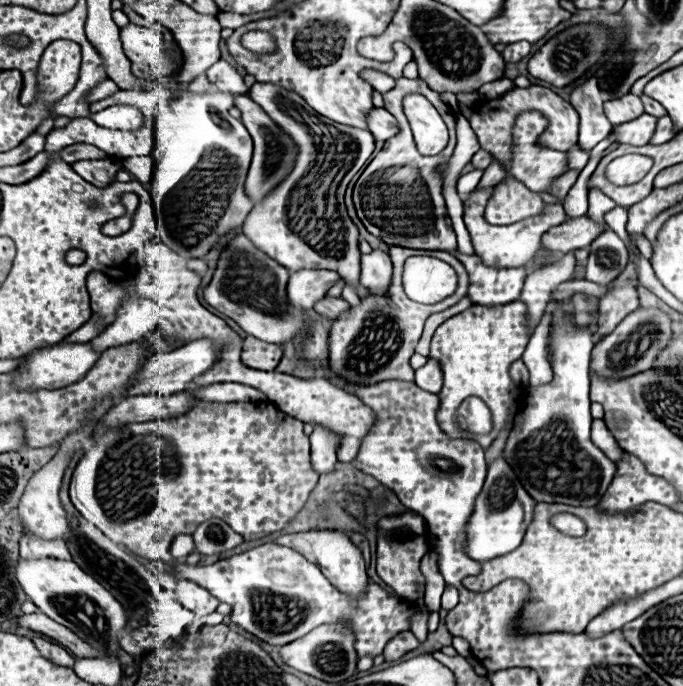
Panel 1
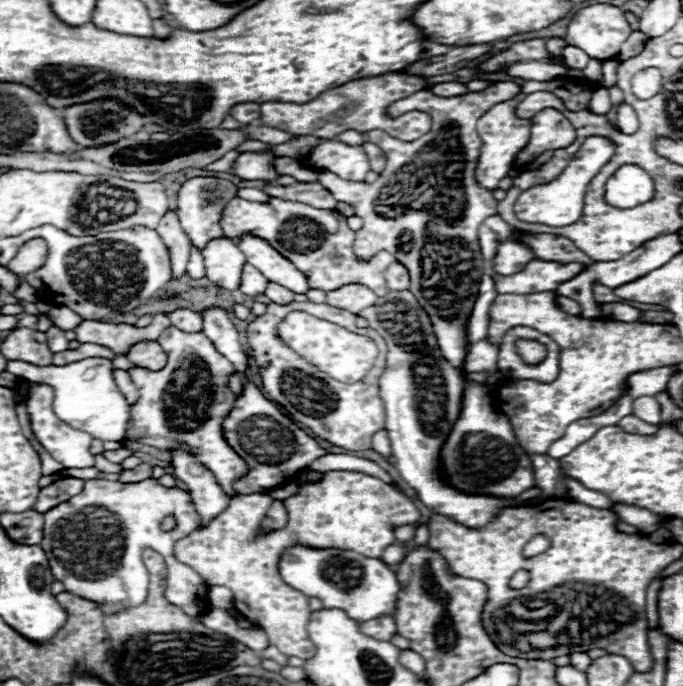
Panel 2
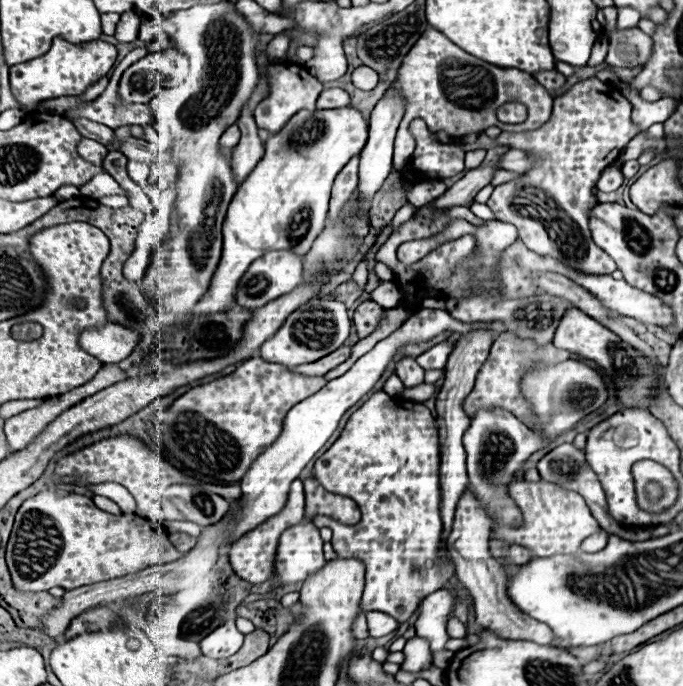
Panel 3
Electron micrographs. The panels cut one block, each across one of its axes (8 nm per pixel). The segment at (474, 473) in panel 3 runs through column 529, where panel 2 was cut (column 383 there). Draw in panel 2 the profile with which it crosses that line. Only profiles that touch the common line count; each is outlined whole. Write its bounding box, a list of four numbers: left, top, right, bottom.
[372,428,392,458]

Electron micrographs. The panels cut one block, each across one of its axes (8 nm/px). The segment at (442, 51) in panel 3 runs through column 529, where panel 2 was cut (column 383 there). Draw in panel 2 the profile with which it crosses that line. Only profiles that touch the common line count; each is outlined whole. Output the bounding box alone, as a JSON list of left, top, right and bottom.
[260,72,430,142]

